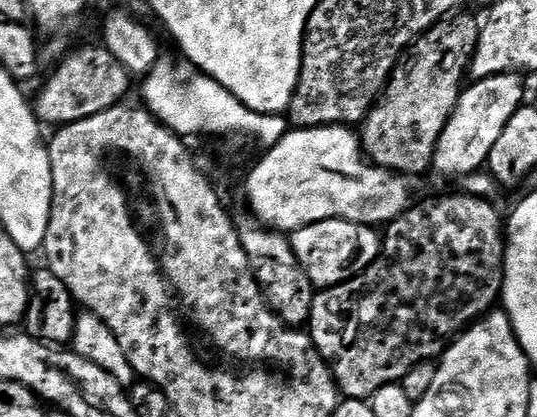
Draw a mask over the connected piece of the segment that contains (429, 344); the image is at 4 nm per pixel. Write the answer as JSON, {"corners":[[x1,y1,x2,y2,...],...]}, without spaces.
{"corners":[[466,192,447,194,444,198,435,198,432,202,412,205,397,220,393,220,386,227,381,238,379,258,369,268,365,268,355,278,343,282,339,286,329,286,320,289,313,300,309,333,317,352,331,367,331,374,335,377,335,385,339,393,347,400,369,400,377,388,385,388,394,382,402,383,404,376,416,366,418,362,429,362,438,359,448,345,455,341,468,326,475,325,485,314,496,309,503,292,503,252,505,249,505,222,497,211,491,207,492,203,486,198,475,198]]}

